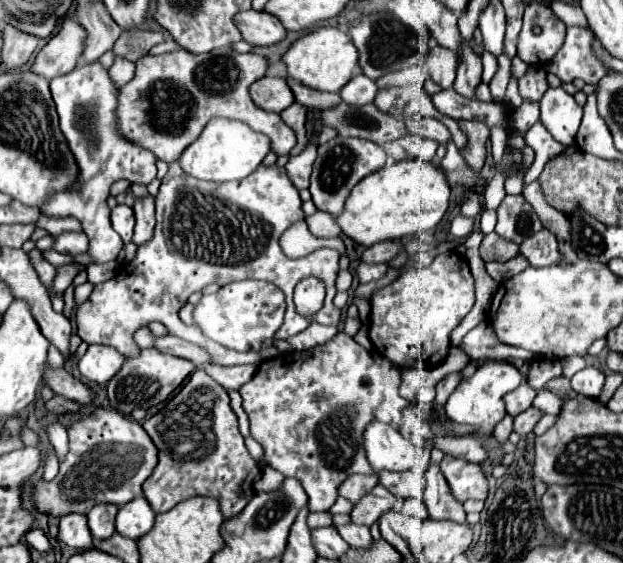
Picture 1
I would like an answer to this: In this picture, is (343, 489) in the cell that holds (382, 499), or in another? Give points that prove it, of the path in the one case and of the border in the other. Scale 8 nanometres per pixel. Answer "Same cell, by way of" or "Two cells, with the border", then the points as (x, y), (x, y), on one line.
Two cells, with the border (353, 503), (357, 503), (359, 499), (362, 499), (362, 496), (365, 496), (372, 488), (374, 488), (374, 486), (376, 486), (376, 484), (379, 483)

